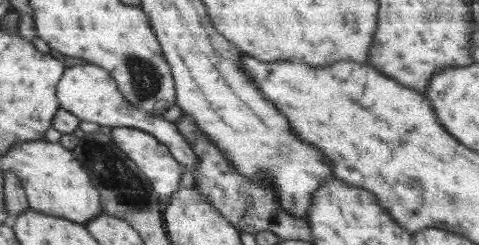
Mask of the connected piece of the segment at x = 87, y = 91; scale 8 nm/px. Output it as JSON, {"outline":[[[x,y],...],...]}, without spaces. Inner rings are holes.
{"outline":[[[94,64],[73,65],[73,67],[66,70],[66,73],[63,73],[63,78],[59,81],[59,101],[63,101],[64,111],[73,113],[79,120],[97,122],[105,130],[131,127],[154,134],[163,145],[167,146],[175,160],[179,160],[194,175],[194,169],[197,168],[199,161],[197,161],[191,145],[185,141],[182,133],[179,133],[178,127],[165,120],[163,116],[155,116],[155,114],[136,109],[123,96],[123,93],[119,92],[117,87],[118,83],[115,83],[110,74],[102,67],[97,67]]]}

